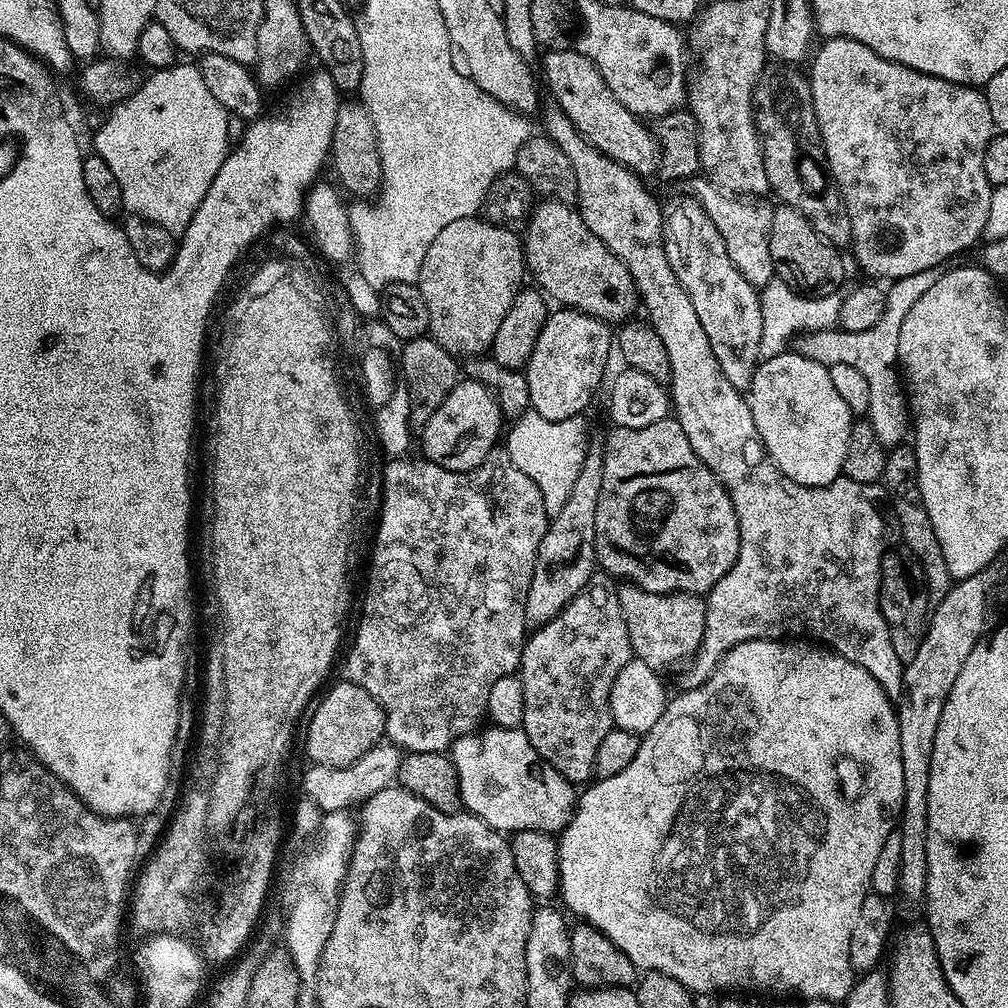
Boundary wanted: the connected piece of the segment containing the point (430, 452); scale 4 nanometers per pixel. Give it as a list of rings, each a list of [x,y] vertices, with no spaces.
[[[461,379],[460,383],[454,386],[454,390],[450,390],[450,394],[446,394],[442,406],[438,406],[434,410],[434,414],[430,414],[430,418],[425,422],[422,431],[419,433],[419,447],[420,444],[424,447],[424,452],[422,452],[423,459],[429,460],[431,464],[437,464],[446,470],[454,470],[455,472],[474,470],[484,461],[486,454],[490,454],[492,449],[497,447],[499,440],[496,439],[499,436],[501,439],[502,436],[500,423],[502,423],[500,407],[490,394],[490,390],[473,380]]]

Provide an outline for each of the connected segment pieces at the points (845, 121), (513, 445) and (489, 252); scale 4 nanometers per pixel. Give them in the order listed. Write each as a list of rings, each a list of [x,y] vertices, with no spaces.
[[[833,36],[823,41],[824,45],[820,49],[815,49],[812,60],[812,72],[810,71],[810,79],[812,82],[812,101],[814,102],[814,114],[818,118],[818,130],[820,131],[820,137],[824,143],[824,153],[828,159],[828,170],[832,174],[832,181],[840,187],[840,193],[842,198],[846,202],[846,210],[850,214],[850,226],[852,227],[852,242],[850,245],[850,252],[856,255],[856,260],[860,263],[860,268],[865,272],[865,277],[871,278],[876,282],[891,282],[893,280],[901,280],[906,278],[910,274],[918,274],[922,270],[930,270],[931,268],[940,268],[947,265],[948,259],[951,256],[956,256],[959,252],[964,252],[976,239],[981,239],[984,236],[984,227],[988,221],[988,215],[990,214],[990,198],[992,197],[992,189],[994,185],[986,178],[986,170],[982,166],[982,158],[986,158],[986,146],[992,141],[994,135],[993,122],[991,120],[990,109],[987,105],[987,98],[985,93],[981,91],[979,87],[970,84],[955,84],[954,82],[946,82],[942,78],[937,76],[931,76],[925,72],[919,72],[914,70],[910,66],[902,66],[898,62],[890,62],[886,58],[882,58],[878,54],[874,54],[874,50],[870,50],[870,46],[866,46],[862,42],[854,42],[850,38],[842,38],[841,36]]]
[[[531,410],[523,416],[511,421],[512,429],[507,429],[506,447],[512,464],[526,474],[538,486],[538,494],[542,494],[542,502],[546,506],[546,514],[551,518],[566,506],[566,498],[570,498],[570,489],[578,479],[578,470],[582,470],[582,462],[588,453],[590,437],[588,424],[583,415],[574,418],[551,420],[542,418],[542,414]]]
[[[476,216],[450,222],[450,226],[445,226],[438,233],[438,238],[430,242],[430,250],[426,250],[418,281],[422,298],[426,298],[426,310],[430,314],[428,332],[431,339],[438,341],[449,354],[457,358],[487,353],[494,342],[494,334],[498,334],[498,325],[502,318],[506,318],[506,310],[510,310],[525,283],[524,276],[526,280],[524,246],[517,233]]]

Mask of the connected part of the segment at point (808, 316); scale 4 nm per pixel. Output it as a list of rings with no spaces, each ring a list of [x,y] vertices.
[[[774,276],[760,293],[762,306],[762,335],[759,342],[760,360],[769,361],[777,357],[787,347],[788,338],[803,335],[806,332],[821,332],[837,327],[840,321],[842,302],[851,294],[853,285],[845,282],[838,290],[830,294],[810,296],[798,292],[780,277]]]

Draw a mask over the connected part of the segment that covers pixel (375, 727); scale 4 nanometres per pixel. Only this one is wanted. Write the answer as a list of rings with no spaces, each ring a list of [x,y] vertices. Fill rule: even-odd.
[[[341,678],[324,697],[319,697],[320,705],[311,709],[308,720],[308,737],[304,748],[309,761],[322,766],[345,768],[350,762],[358,762],[366,750],[385,739],[384,711],[378,701],[353,680]]]

